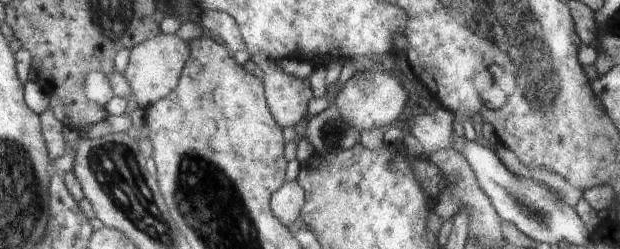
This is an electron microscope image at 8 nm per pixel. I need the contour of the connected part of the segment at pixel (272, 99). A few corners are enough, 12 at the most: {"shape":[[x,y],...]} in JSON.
{"shape":[[256,56],[274,120],[300,129],[313,97],[309,80]]}

